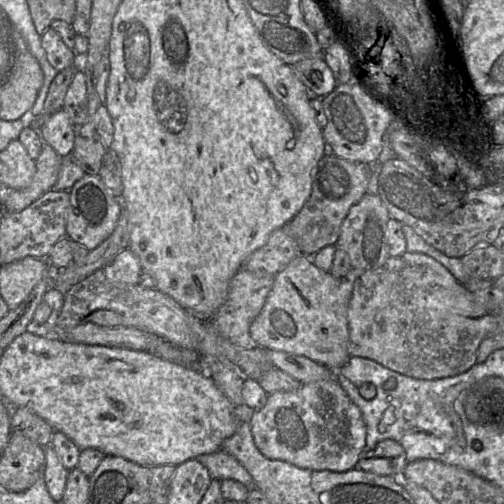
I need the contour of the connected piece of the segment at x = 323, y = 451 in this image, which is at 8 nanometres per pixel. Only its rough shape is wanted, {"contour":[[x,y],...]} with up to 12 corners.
{"contour":[[336,377],[269,394],[248,423],[265,457],[346,472],[362,413]]}

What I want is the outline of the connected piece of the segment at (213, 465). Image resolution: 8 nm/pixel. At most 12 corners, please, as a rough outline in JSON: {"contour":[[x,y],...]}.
{"contour":[[223,450],[195,459],[212,479],[235,480],[250,489],[253,478],[235,457]]}

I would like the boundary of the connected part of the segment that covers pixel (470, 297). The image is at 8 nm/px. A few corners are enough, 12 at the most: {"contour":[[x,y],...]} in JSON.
{"contour":[[432,257],[355,280],[350,357],[416,379],[477,363],[498,318]]}

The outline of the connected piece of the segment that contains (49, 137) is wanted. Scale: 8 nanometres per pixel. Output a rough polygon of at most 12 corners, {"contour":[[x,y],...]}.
{"contour":[[62,109],[39,129],[43,141],[71,158],[77,128]]}

